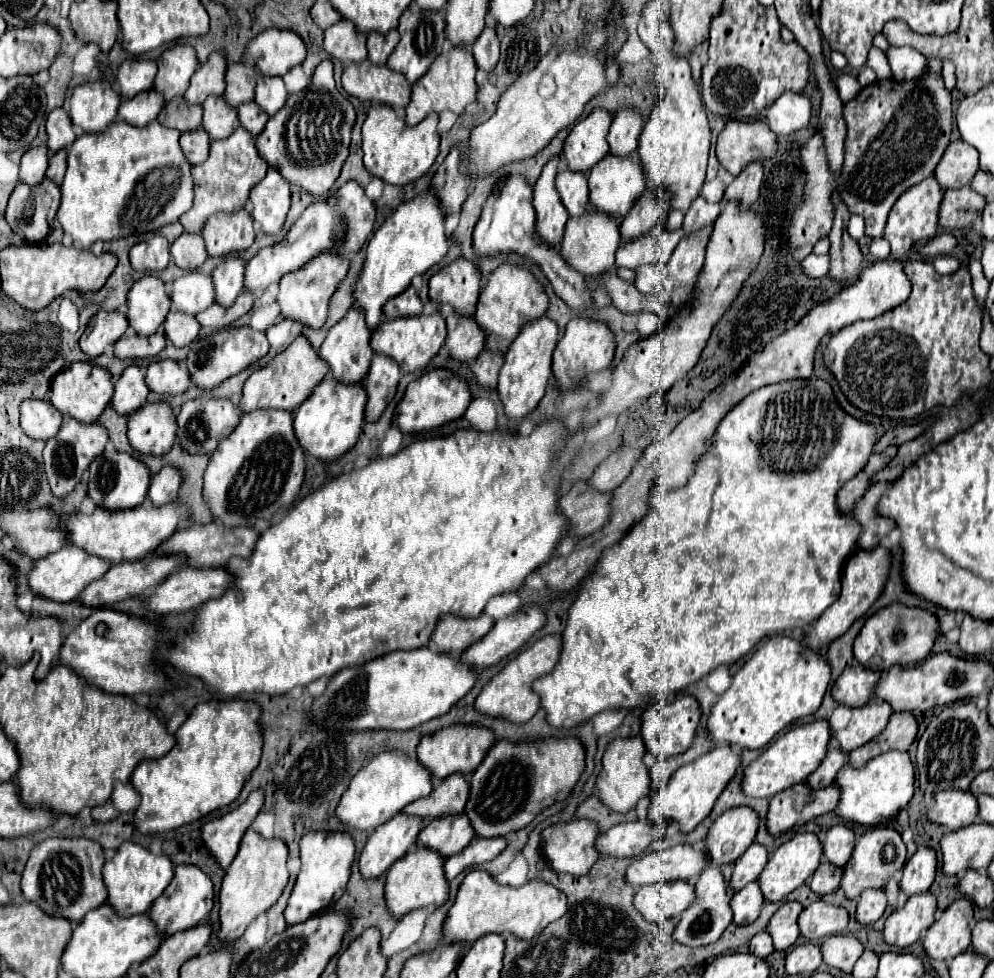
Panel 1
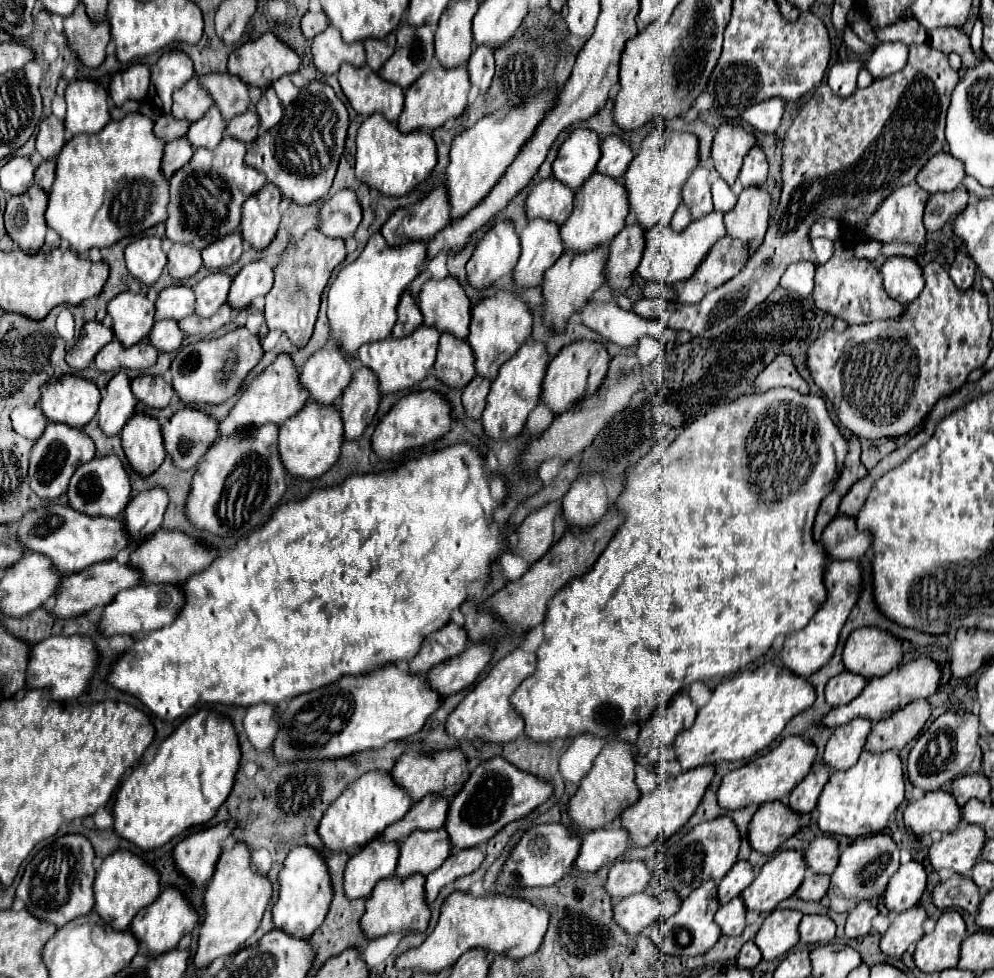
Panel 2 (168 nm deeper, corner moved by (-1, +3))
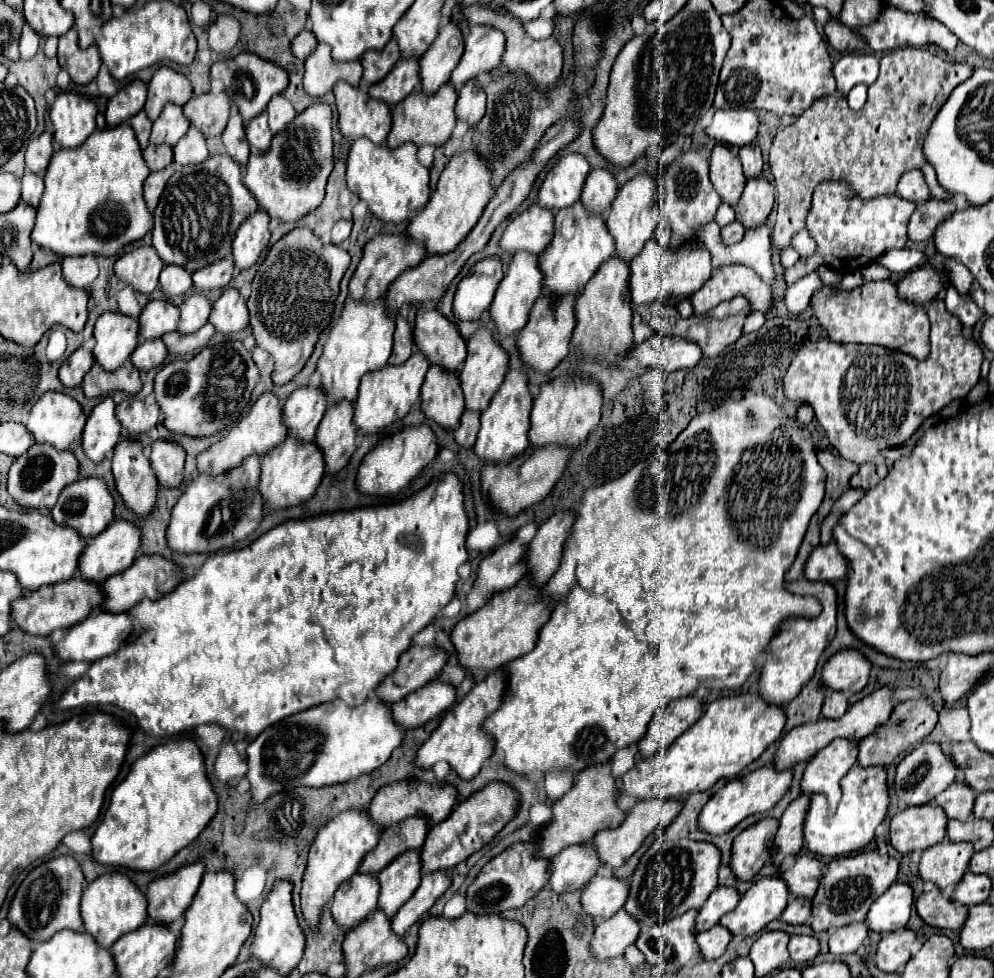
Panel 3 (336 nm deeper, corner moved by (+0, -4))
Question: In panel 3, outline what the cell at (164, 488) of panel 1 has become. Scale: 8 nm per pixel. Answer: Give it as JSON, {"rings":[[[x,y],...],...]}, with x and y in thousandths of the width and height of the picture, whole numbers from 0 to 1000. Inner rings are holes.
{"rings":[[[131,532],[113,534],[103,546],[91,550],[80,571],[80,585],[87,593],[105,595],[127,583],[143,560],[143,542]]]}

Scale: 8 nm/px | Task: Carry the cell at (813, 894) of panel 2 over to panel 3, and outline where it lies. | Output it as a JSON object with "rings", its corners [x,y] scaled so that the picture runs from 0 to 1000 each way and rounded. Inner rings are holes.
{"rings":[[[797,918],[785,939],[793,945],[815,945],[815,918]]]}

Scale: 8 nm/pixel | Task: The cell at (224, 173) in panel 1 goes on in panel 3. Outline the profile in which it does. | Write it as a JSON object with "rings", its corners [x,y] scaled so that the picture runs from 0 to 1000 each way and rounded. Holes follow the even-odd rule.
{"rings":[[[229,157],[227,160],[211,160],[203,168],[191,168],[191,170],[179,170],[173,182],[169,184],[161,207],[155,215],[155,235],[153,235],[153,249],[163,264],[165,270],[177,270],[191,278],[197,278],[213,268],[219,268],[233,260],[233,243],[239,235],[239,231],[260,215],[260,207],[256,207],[256,200],[252,194],[247,194],[243,186],[243,170],[235,166]]]}

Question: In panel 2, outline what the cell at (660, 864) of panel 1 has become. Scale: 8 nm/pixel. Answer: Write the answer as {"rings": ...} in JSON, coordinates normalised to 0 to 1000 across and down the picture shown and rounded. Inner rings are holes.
{"rings":[[[623,880],[619,882],[609,901],[609,909],[615,919],[623,921],[633,915],[645,913],[655,899],[655,889],[647,880]]]}

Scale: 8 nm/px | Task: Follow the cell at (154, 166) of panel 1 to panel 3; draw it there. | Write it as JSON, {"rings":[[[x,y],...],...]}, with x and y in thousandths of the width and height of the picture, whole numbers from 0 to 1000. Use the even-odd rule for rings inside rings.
{"rings":[[[123,125],[115,131],[107,131],[107,133],[97,133],[82,149],[78,151],[66,151],[66,153],[58,153],[54,155],[54,162],[50,164],[48,168],[48,174],[46,174],[46,180],[44,180],[44,200],[40,204],[40,211],[38,211],[38,219],[36,219],[36,231],[32,235],[32,247],[40,249],[40,252],[46,252],[50,254],[54,260],[58,262],[85,262],[85,260],[95,260],[95,262],[115,262],[119,260],[121,254],[125,254],[127,249],[131,247],[137,247],[141,245],[143,241],[147,241],[153,233],[155,233],[155,219],[151,217],[151,213],[147,211],[147,204],[145,204],[145,184],[149,182],[149,174],[147,174],[147,164],[143,162],[143,151],[137,143],[137,137],[133,133],[133,129],[129,125]]]}

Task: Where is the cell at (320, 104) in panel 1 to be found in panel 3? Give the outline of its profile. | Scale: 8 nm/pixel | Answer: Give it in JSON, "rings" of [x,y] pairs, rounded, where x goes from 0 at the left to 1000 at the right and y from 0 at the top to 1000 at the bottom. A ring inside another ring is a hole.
{"rings":[[[314,106],[304,117],[300,117],[288,133],[274,141],[272,157],[252,160],[243,184],[258,200],[262,213],[266,213],[274,223],[298,227],[324,209],[326,190],[334,172],[334,110],[330,106]]]}

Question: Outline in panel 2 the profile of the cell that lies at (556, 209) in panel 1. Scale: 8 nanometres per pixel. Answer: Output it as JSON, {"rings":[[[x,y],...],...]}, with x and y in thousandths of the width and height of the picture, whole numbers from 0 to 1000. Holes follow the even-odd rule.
{"rings":[[[536,224],[524,236],[524,263],[516,275],[516,287],[520,296],[540,293],[546,287],[546,279],[566,261],[562,253],[560,228],[546,228],[546,224]]]}

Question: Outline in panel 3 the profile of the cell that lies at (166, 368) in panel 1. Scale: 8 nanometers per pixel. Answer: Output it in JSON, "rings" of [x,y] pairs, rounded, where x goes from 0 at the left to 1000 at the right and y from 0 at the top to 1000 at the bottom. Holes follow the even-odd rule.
{"rings":[[[131,407],[131,411],[123,411],[117,415],[117,425],[121,434],[133,444],[149,442],[153,436],[159,434],[161,415],[157,411],[145,411],[139,407]]]}

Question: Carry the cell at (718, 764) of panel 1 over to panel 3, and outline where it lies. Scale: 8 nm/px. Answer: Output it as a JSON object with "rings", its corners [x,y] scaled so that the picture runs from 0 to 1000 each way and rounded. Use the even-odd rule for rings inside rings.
{"rings":[[[662,816],[650,818],[650,820],[640,820],[638,826],[632,830],[630,838],[622,847],[618,847],[618,849],[606,849],[606,851],[600,853],[600,857],[596,859],[596,863],[598,863],[600,871],[602,871],[602,875],[614,888],[626,885],[646,865],[646,861],[650,859],[652,853],[656,853],[658,849],[670,849],[680,838],[680,834],[684,832],[686,824],[688,824],[688,820],[680,818],[680,816],[674,816],[672,820],[666,820]]]}

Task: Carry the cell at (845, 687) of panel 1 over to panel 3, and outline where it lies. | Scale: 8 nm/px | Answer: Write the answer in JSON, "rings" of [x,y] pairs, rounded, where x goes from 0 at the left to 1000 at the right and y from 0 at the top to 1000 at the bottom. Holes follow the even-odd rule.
{"rings":[[[835,706],[831,710],[831,718],[827,722],[827,732],[829,734],[845,734],[853,726],[853,714],[849,708],[839,708]]]}

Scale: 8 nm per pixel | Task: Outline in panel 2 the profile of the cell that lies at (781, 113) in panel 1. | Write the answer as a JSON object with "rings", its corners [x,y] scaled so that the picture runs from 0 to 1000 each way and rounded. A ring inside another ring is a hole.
{"rings":[[[772,101],[768,105],[762,105],[745,118],[745,122],[758,132],[758,134],[768,134],[768,136],[780,136],[786,120],[788,120],[788,109],[790,105],[786,101]]]}

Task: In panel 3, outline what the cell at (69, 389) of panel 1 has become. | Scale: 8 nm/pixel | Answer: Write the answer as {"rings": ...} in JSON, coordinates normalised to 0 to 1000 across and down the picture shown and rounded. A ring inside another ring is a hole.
{"rings":[[[48,399],[32,415],[26,438],[36,448],[36,452],[48,452],[58,460],[72,458],[80,448],[87,436],[87,423],[82,415],[62,403]]]}

